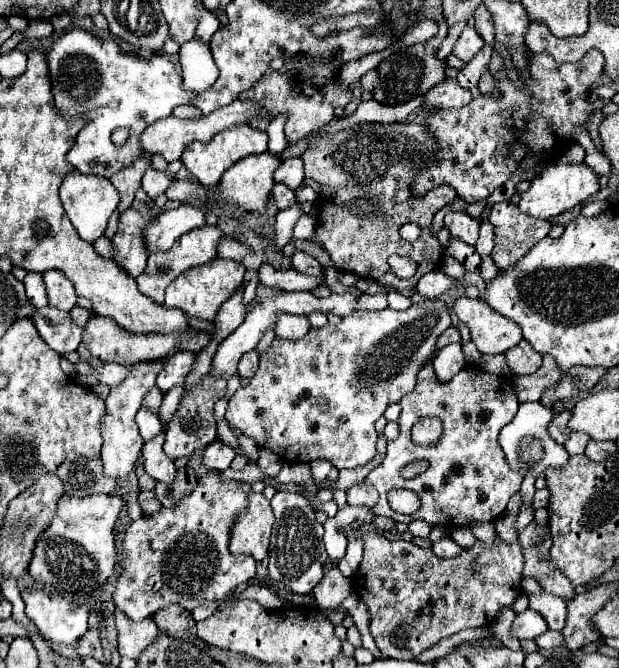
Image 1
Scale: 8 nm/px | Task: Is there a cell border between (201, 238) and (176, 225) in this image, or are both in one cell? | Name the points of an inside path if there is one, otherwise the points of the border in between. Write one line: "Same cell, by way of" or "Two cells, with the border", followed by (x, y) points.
Two cells, with the border (150, 252), (167, 251), (172, 248), (172, 245), (176, 244), (176, 241), (182, 235), (190, 233), (194, 229), (206, 227), (207, 224)

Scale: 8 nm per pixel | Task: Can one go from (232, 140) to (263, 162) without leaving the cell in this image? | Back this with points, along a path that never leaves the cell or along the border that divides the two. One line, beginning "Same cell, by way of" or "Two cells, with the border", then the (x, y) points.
Two cells, with the border (217, 186), (221, 181), (222, 175), (232, 165), (237, 164), (238, 161), (246, 157), (253, 156), (253, 154), (269, 151)

